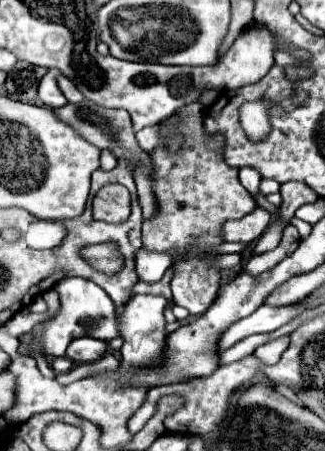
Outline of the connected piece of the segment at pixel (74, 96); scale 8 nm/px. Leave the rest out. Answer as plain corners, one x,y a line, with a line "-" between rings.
59,75
59,77
57,77
57,85
59,85
61,93
67,97
69,103
79,103
79,101
83,99
81,91
79,91
79,89
77,89
65,75

